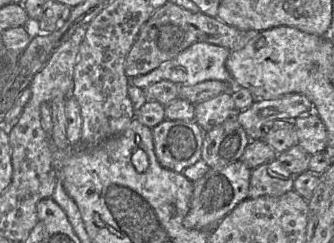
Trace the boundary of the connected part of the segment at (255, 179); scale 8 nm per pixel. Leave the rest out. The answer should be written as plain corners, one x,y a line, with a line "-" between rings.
277,160
251,169
249,197
281,196
294,190
294,177

